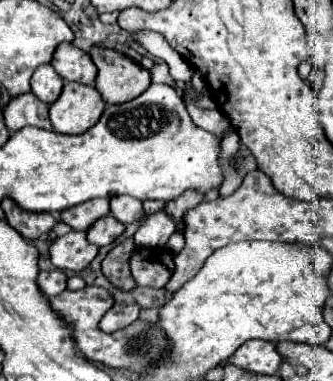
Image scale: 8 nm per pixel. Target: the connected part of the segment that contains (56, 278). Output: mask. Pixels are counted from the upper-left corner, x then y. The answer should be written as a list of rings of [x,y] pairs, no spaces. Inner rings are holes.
[[[50,270],[38,274],[38,288],[44,296],[56,296],[66,290],[66,274],[62,270]]]

